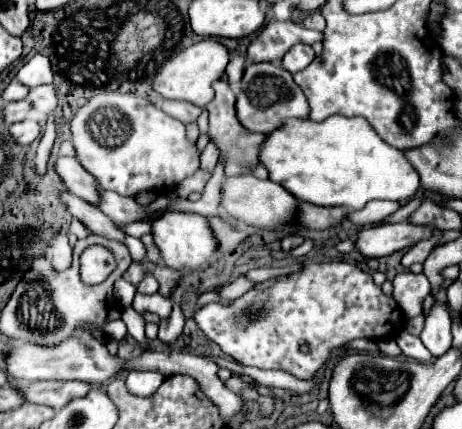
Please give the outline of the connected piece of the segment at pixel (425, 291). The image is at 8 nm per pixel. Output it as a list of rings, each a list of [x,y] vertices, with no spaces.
[[[398,273],[392,281],[394,285],[394,299],[404,311],[406,317],[416,317],[422,313],[422,301],[430,295],[430,281],[424,273]]]

